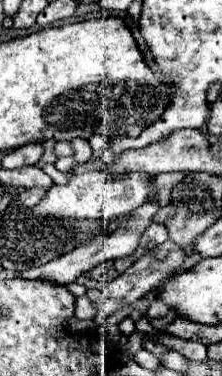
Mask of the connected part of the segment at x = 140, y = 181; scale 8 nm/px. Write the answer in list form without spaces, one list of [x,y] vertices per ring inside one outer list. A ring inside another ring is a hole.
[[[109,169],[71,175],[69,185],[49,187],[45,199],[39,205],[35,205],[31,211],[41,217],[51,215],[51,217],[77,217],[77,219],[101,219],[101,217],[125,215],[147,201],[149,179],[151,179],[149,173],[143,171],[113,173]]]

